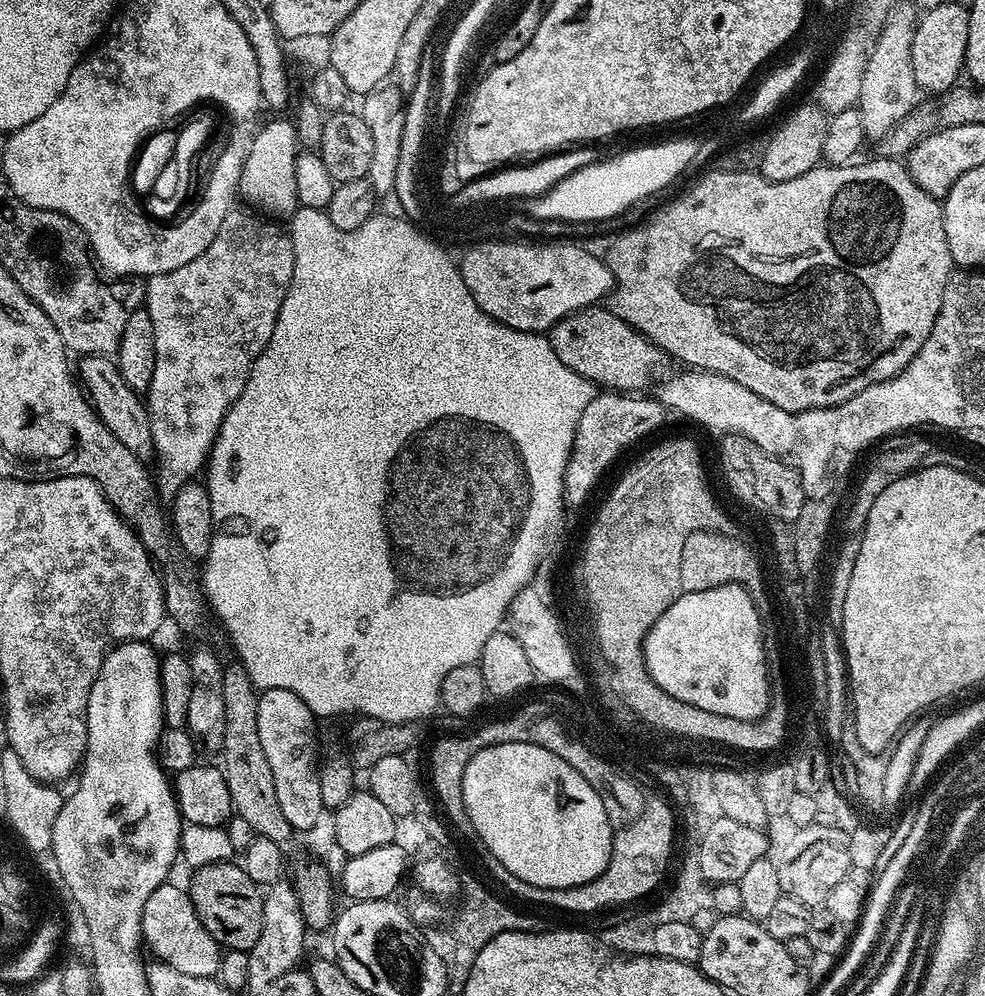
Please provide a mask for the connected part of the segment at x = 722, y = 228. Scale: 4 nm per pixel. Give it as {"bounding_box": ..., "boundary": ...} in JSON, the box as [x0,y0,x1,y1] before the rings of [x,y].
{"bounding_box":[606,159,954,412],"boundary":[[[871,159],[865,164],[817,166],[786,182],[768,180],[756,170],[746,173],[705,171],[705,176],[685,196],[669,199],[667,204],[657,207],[645,223],[620,233],[611,241],[612,249],[606,255],[606,263],[612,272],[614,287],[607,297],[607,307],[618,314],[622,322],[634,326],[634,330],[658,345],[673,361],[681,360],[684,363],[681,365],[692,370],[722,374],[787,412],[838,406],[866,390],[866,386],[894,378],[910,363],[914,354],[922,350],[922,342],[930,338],[930,330],[934,330],[942,306],[942,294],[946,294],[946,282],[954,274],[954,265],[950,246],[946,246],[941,201],[926,194],[926,190],[914,182],[899,159]]]}

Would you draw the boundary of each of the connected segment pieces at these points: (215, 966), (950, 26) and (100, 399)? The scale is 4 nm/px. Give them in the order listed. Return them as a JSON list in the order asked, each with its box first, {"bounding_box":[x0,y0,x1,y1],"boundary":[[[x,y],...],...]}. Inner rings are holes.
[{"bounding_box":[142,883,222,978],"boundary":[[[172,883],[160,884],[158,890],[154,890],[154,894],[150,894],[150,898],[146,898],[146,906],[142,910],[143,943],[147,946],[147,949],[149,946],[156,954],[155,959],[157,961],[174,966],[174,970],[182,970],[182,974],[190,974],[194,978],[215,977],[220,971],[222,955],[220,943],[210,934],[210,930],[206,930],[206,926],[202,926],[202,922],[194,910],[191,895],[185,889],[183,892],[178,885]]]},{"bounding_box":[910,3,968,94],"boundary":[[[947,3],[923,9],[912,29],[910,62],[914,66],[917,89],[928,94],[947,92],[964,72],[964,55],[968,41],[968,8]]]},{"bounding_box":[78,355,156,462],"boundary":[[[111,355],[80,356],[78,362],[79,379],[87,390],[86,394],[100,416],[100,421],[116,435],[122,446],[126,446],[126,450],[130,450],[130,454],[145,462],[151,461],[156,455],[156,448],[152,444],[145,397],[126,384],[126,378],[122,378],[120,373],[119,363]]]}]

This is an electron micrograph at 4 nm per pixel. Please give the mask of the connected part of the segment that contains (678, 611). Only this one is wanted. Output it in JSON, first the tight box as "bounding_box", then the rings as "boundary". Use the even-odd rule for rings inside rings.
{"bounding_box":[644,586,764,719],"boundary":[[[714,586],[710,590],[701,592],[682,594],[654,622],[654,626],[648,632],[648,637],[644,639],[644,665],[648,668],[648,673],[652,675],[652,681],[655,682],[662,690],[666,690],[674,698],[686,702],[690,706],[698,706],[698,710],[706,710],[709,714],[726,715],[728,718],[744,719],[749,716],[756,716],[764,708],[764,668],[760,653],[759,629],[756,625],[756,615],[749,604],[748,596],[745,596],[746,590],[742,586],[738,588],[722,588]]]}

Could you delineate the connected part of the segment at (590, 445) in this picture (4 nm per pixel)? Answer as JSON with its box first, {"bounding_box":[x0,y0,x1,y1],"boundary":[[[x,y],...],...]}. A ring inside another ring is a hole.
{"bounding_box":[564,390,667,504],"boundary":[[[604,390],[590,400],[582,410],[578,430],[572,443],[571,458],[564,475],[564,497],[569,504],[582,503],[612,462],[628,447],[658,429],[664,422],[667,409],[655,397],[635,396]]]}

